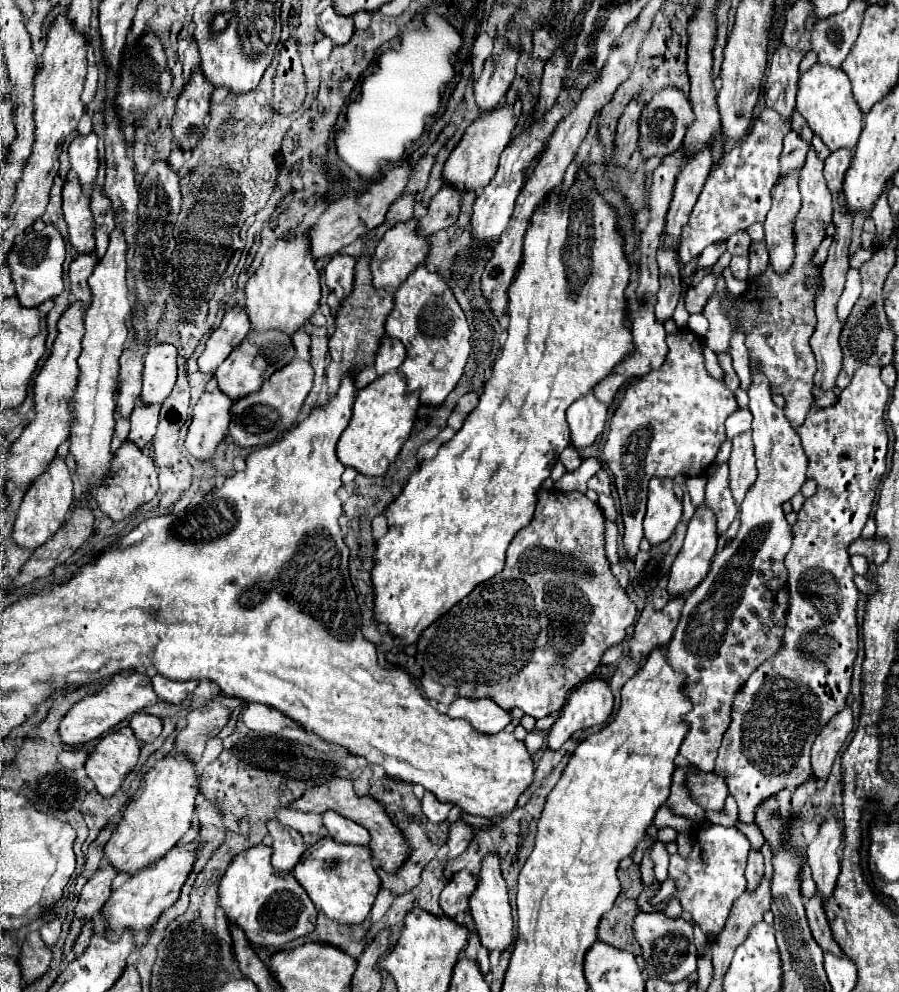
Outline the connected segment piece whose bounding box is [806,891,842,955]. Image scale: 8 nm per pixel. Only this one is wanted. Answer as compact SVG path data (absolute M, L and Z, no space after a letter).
M816 891L816 897L808 899L808 903L806 903L806 915L808 915L808 923L810 923L810 929L812 929L812 935L814 935L816 943L822 947L822 951L830 951L834 955L842 955L842 949L838 947L836 939L832 937L826 913L822 909L820 891Z

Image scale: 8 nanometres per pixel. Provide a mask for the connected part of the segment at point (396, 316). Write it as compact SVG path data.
M418 267L396 291L394 309L386 319L386 335L402 341L406 359L400 371L406 377L406 389L418 391L420 403L440 407L456 387L470 357L470 327L454 293L434 271Z

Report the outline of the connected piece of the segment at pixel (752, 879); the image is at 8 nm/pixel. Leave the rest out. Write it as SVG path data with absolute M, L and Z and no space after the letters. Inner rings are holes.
M750 849L750 853L748 853L748 865L746 865L744 877L746 877L748 889L756 889L756 887L758 887L760 879L764 877L764 857L762 857L760 851Z

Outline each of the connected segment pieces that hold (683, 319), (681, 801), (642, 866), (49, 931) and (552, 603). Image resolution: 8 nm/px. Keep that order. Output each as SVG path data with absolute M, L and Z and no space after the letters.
M684 295L680 297L680 305L676 307L676 313L672 315L672 319L674 319L674 323L678 325L678 327L686 327L688 325L688 311L684 309Z
M678 767L678 769L674 771L674 777L672 777L670 797L668 797L668 801L666 801L664 805L666 805L674 815L688 817L688 819L700 823L700 821L704 821L704 811L702 811L696 803L692 803L692 799L688 797L688 789L684 787L682 775L686 775L686 773L682 773L682 767Z
M652 845L647 851L645 851L644 857L638 867L638 869L640 869L640 881L642 881L642 885L650 885L650 883L654 881L654 865L650 859L651 847Z
M54 919L54 921L48 921L46 925L42 925L40 929L40 935L42 935L42 941L48 949L52 949L60 937L60 927L62 927L62 921L60 919Z
M538 491L538 503L536 503L536 513L534 519L528 523L528 527L520 529L516 533L516 537L512 539L508 553L506 553L506 565L502 569L502 573L498 573L496 577L480 583L466 599L462 599L458 605L454 605L450 609L448 615L440 617L436 623L432 623L418 639L418 653L416 653L416 661L420 663L424 677L420 679L422 689L426 693L428 699L436 699L440 705L448 707L454 699L458 697L490 697L496 703L502 705L502 709L512 711L514 707L522 709L526 715L540 719L546 717L554 711L560 711L568 699L568 695L580 685L584 683L588 677L592 677L600 665L600 657L606 649L620 645L626 637L624 629L634 625L636 619L636 605L630 601L630 597L626 595L626 591L618 585L618 579L614 577L614 573L610 571L610 563L606 559L606 551L604 551L604 513L600 509L598 503L590 501L584 493L572 491L572 493L562 493L562 491Z

